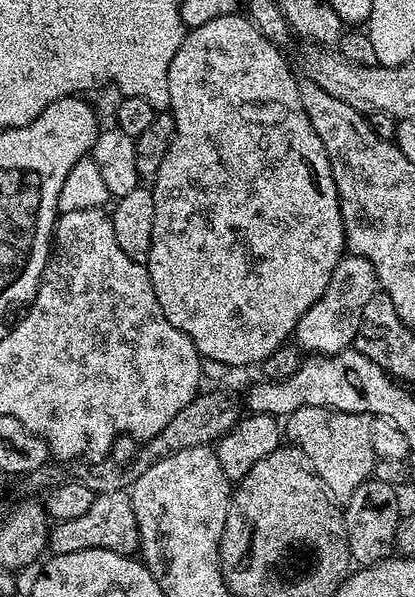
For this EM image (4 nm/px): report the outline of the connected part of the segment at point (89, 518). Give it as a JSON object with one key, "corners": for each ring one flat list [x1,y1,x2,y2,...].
{"corners":[[125,490,97,493,94,503,90,503,90,508,83,515,78,515,78,519,55,522,51,526,47,542,47,548,53,554,101,549,132,555,139,550,139,547,138,519,134,515,132,494]]}

